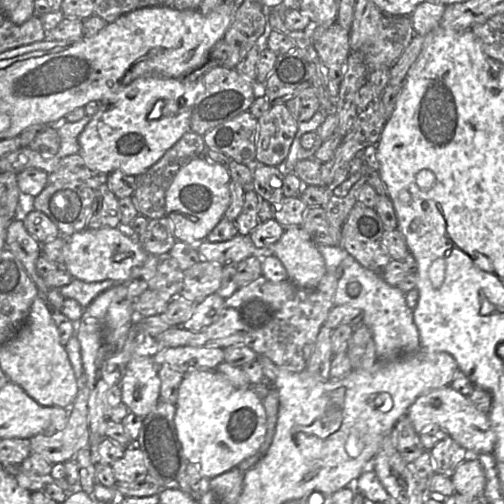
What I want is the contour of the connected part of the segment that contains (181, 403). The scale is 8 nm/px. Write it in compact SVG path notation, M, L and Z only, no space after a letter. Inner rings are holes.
M195 369L189 370L188 372L184 373L183 379L179 386L178 397L175 404L174 424L177 438L181 444L182 451L187 461L195 465L202 475L211 479L236 467L241 461L257 453L262 442L264 441L264 436L266 434L266 413L261 400L253 390L253 385L248 389L239 389L235 387L222 373L218 372L217 370Z

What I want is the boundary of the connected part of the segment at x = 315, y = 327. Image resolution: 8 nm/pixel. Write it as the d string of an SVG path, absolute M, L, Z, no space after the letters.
M326 272L317 287L311 289L300 287L289 279L274 283L261 275L225 299L218 319L207 328L191 332L183 327L170 327L154 338L150 348L195 346L224 349L244 344L284 370L301 372L306 369L319 331L334 306L337 283L336 272Z

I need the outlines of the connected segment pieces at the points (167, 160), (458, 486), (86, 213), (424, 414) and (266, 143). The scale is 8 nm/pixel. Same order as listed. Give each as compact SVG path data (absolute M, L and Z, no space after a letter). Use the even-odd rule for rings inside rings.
M188 131L147 171L136 176L136 188L132 195L139 214L148 219L158 219L166 215L165 196L177 171L193 158L203 156L205 149L203 135Z
M477 457L466 458L457 466L450 478L456 493L467 499L483 498L486 479Z
M79 153L63 157L58 168L48 174L44 189L34 197L32 209L47 215L64 237L83 231L88 228L97 190L103 183L107 183L107 175L88 168Z
M451 386L434 389L420 395L409 407L407 415L418 434L429 427L438 427L465 448L470 455L493 454L496 434L488 414L478 410L469 397L454 390Z
M285 104L272 105L257 120L256 162L280 167L289 154L298 121Z

